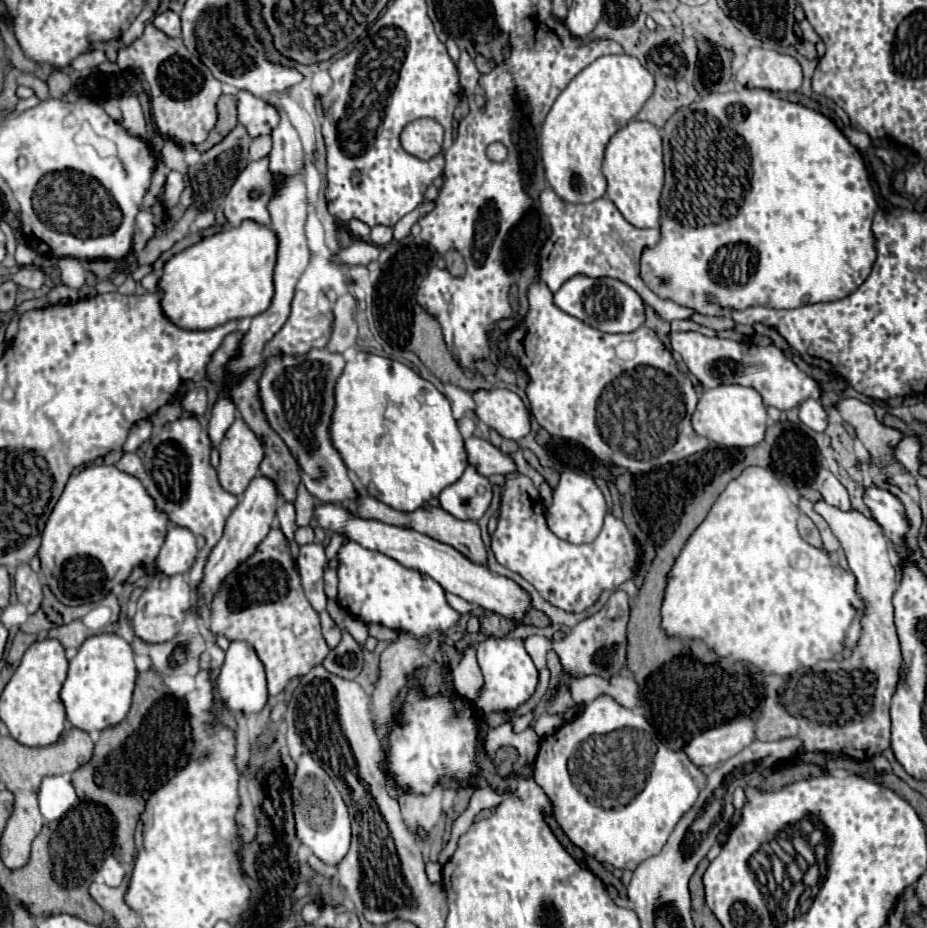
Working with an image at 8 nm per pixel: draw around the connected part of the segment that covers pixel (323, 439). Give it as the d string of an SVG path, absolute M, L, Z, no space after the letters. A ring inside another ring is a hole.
M312 349L306 355L276 355L266 361L260 379L260 399L268 423L284 439L290 453L298 461L302 483L322 503L356 503L358 491L348 469L330 439L330 419L334 413L334 387L344 371L342 353Z

